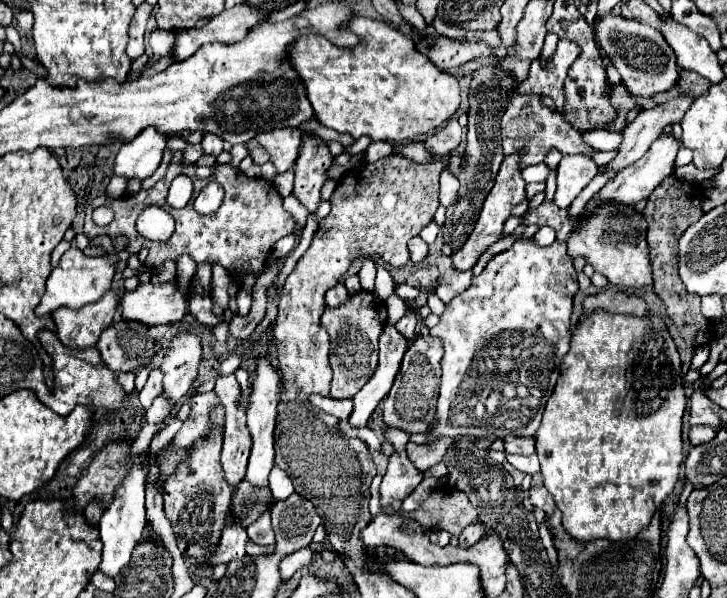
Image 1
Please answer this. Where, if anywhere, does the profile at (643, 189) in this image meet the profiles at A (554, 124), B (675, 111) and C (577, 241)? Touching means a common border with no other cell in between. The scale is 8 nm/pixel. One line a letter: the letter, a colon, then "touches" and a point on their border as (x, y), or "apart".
A: apart
B: touches (643, 155)
C: touches (615, 201)

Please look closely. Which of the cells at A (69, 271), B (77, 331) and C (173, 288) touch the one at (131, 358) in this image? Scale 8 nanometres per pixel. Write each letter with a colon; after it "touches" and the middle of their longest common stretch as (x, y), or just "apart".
A: apart
B: touches (106, 327)
C: touches (132, 321)

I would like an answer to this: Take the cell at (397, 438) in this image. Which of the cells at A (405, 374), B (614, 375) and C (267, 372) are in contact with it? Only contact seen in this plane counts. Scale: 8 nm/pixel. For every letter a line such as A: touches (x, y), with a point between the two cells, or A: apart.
A: touches (398, 429)
B: apart
C: apart

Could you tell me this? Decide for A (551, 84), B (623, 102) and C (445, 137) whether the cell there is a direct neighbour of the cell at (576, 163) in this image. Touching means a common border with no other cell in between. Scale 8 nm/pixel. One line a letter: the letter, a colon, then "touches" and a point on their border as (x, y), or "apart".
A: apart
B: apart
C: apart

